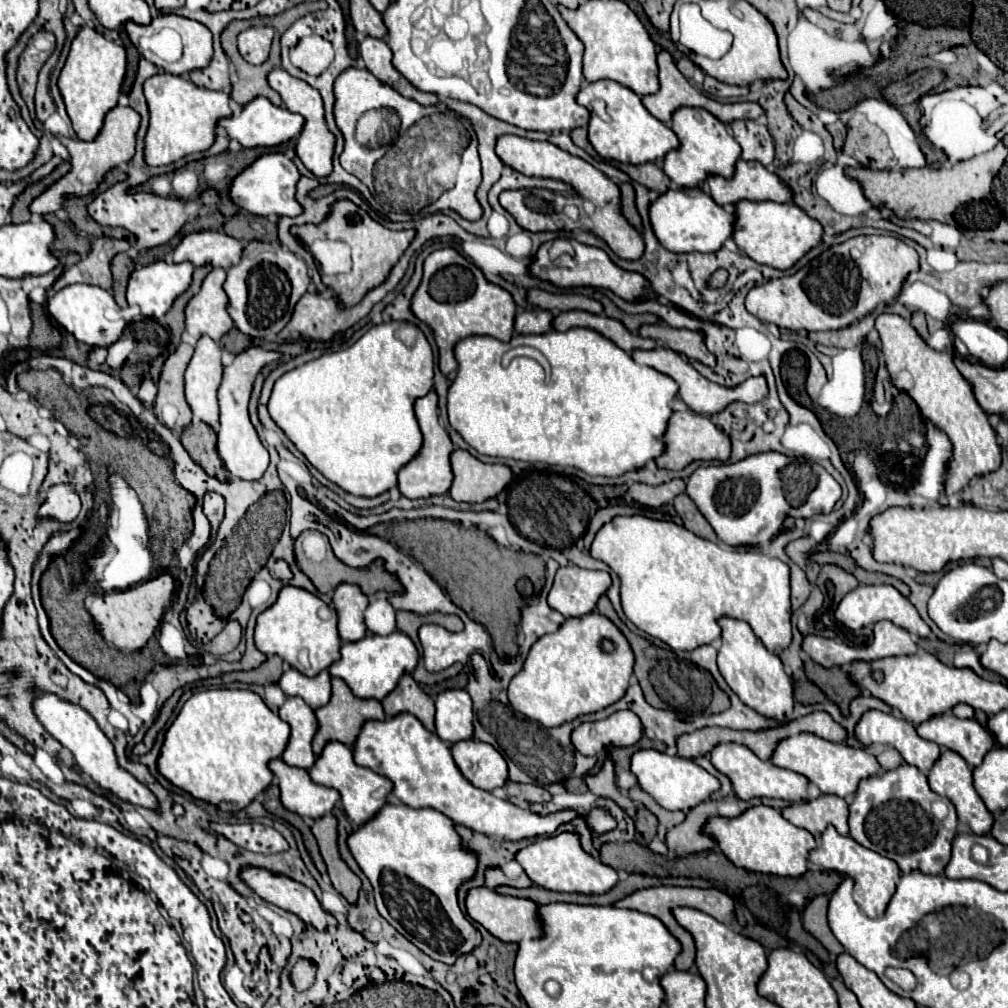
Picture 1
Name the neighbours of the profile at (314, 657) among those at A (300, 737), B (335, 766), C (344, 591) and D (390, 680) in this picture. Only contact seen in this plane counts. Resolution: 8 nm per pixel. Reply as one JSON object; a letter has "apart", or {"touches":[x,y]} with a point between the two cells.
{"A":"apart","B":"apart","C":{"touches":[337,624]},"D":{"touches":[339,656]}}

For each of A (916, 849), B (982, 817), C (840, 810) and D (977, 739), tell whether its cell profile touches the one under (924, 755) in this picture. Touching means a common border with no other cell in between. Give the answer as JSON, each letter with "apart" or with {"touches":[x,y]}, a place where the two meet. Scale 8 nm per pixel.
{"A":{"touches":[916,767]},"B":{"touches":[935,761]},"C":"apart","D":{"touches":[927,739]}}

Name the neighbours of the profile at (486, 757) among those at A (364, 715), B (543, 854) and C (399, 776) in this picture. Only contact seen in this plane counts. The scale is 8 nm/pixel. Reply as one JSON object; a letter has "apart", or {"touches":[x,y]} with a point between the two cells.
{"A":"apart","B":"apart","C":{"touches":[465,776]}}

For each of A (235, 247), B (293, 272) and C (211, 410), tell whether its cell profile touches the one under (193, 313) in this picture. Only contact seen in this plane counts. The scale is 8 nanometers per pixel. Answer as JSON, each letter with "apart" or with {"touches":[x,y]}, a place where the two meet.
{"A":{"touches":[220,267]},"B":{"touches":[228,300]},"C":{"touches":[209,337]}}

